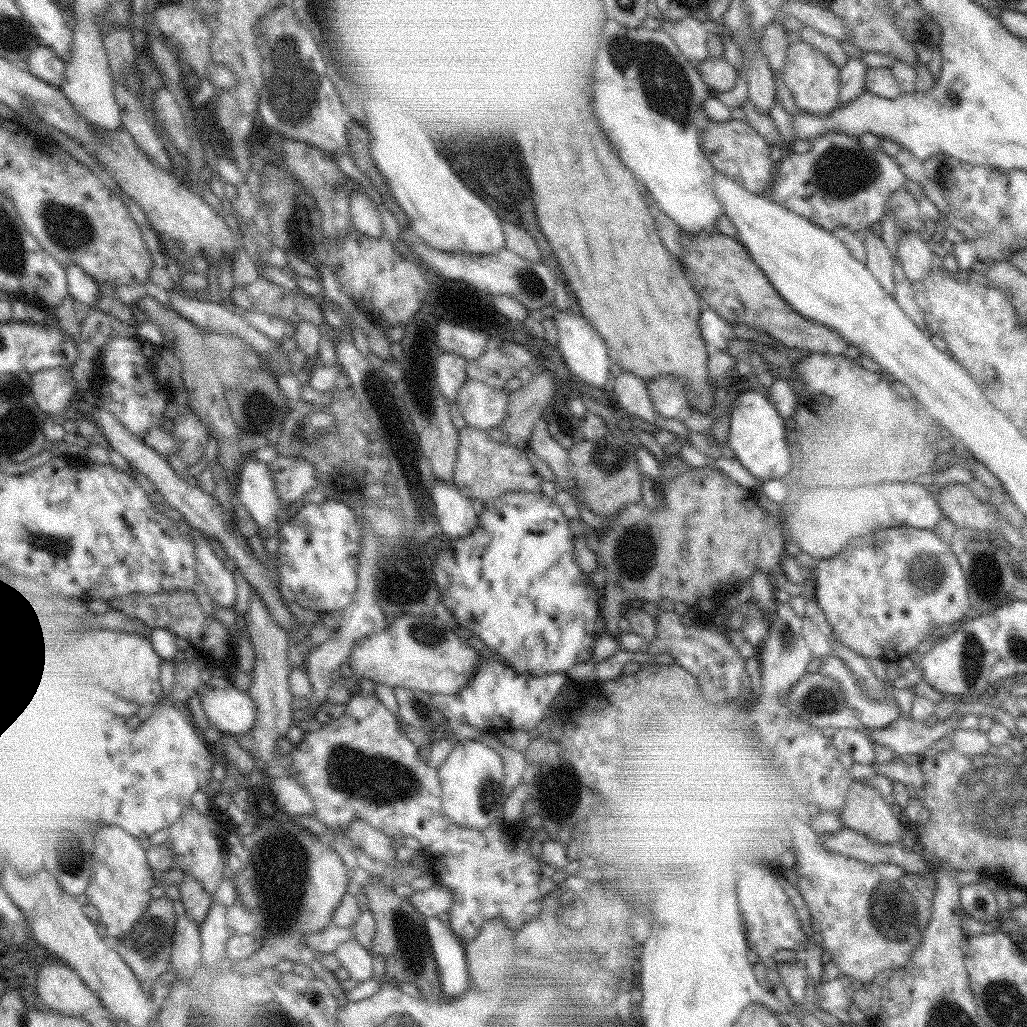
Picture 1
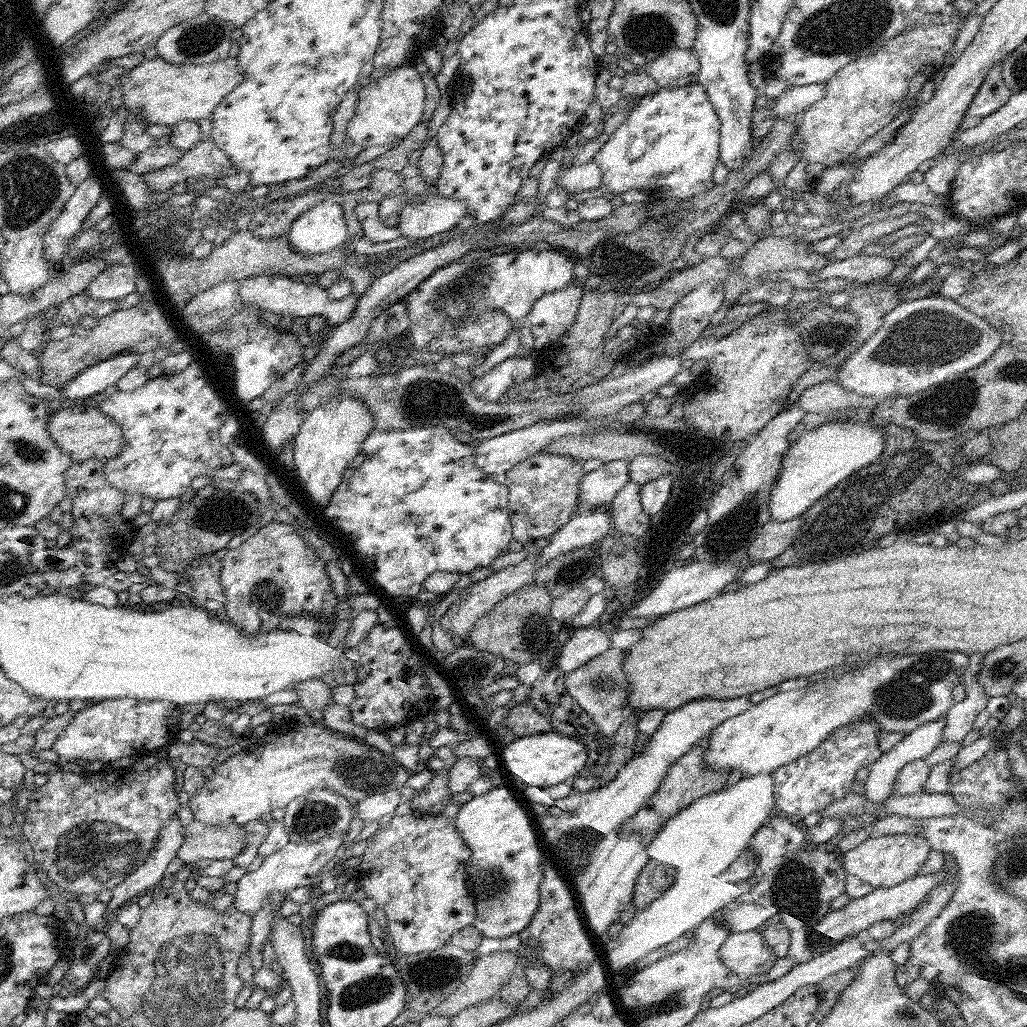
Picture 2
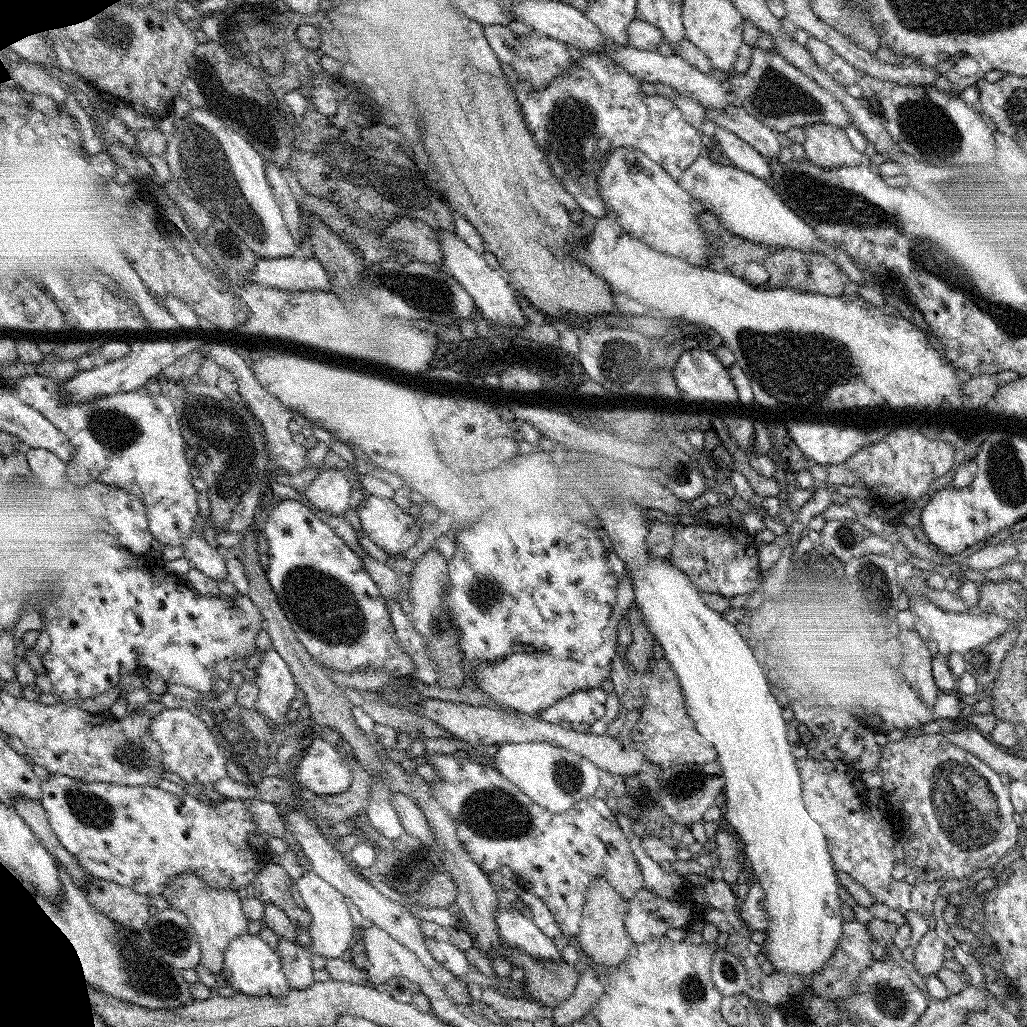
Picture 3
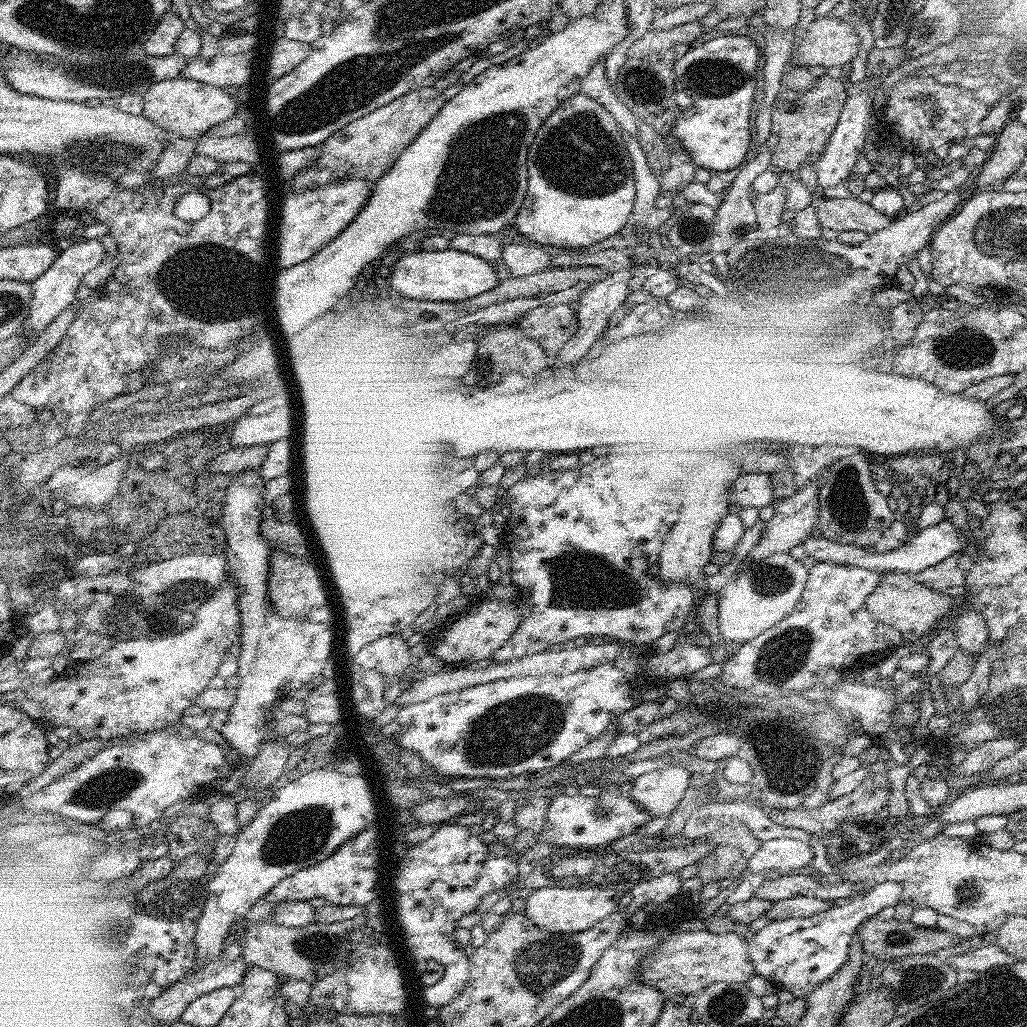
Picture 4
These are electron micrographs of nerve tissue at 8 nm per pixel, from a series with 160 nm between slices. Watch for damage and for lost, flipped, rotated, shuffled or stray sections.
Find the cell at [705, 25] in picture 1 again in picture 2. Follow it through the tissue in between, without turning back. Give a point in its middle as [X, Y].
[961, 721]

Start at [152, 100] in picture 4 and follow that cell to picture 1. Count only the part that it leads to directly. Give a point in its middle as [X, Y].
[814, 80]

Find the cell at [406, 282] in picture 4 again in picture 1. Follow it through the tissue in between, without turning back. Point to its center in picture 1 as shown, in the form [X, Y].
[758, 436]

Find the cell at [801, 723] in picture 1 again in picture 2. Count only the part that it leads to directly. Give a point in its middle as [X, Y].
[295, 760]

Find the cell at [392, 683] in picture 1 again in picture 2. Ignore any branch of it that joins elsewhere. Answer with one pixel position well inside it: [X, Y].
[331, 436]

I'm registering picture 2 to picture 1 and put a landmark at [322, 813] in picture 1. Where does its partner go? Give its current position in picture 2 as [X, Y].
[200, 296]

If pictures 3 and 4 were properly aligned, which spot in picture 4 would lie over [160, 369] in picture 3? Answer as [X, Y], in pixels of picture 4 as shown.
[270, 771]

